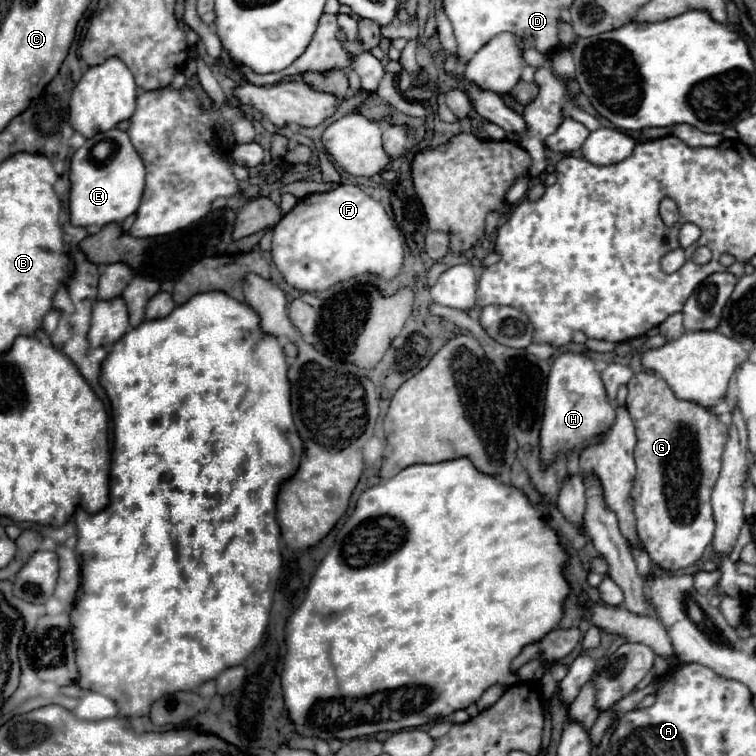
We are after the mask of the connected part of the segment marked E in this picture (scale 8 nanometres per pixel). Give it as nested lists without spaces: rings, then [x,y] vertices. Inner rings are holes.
[[[109,130],[97,134],[95,138],[87,140],[71,158],[69,166],[69,180],[71,180],[71,196],[69,196],[69,214],[73,226],[105,226],[105,224],[121,224],[127,216],[135,214],[137,204],[141,202],[141,192],[145,188],[145,166],[135,152],[127,132],[123,130]],[[99,140],[109,140],[115,144],[113,156],[105,162],[95,162],[91,158],[91,148]]]

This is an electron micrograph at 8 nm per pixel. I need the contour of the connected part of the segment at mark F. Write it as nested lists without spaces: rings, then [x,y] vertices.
[[[339,184],[321,194],[309,194],[273,228],[273,262],[285,282],[301,292],[321,292],[355,274],[375,274],[393,280],[403,264],[403,234],[385,208],[359,186]]]

